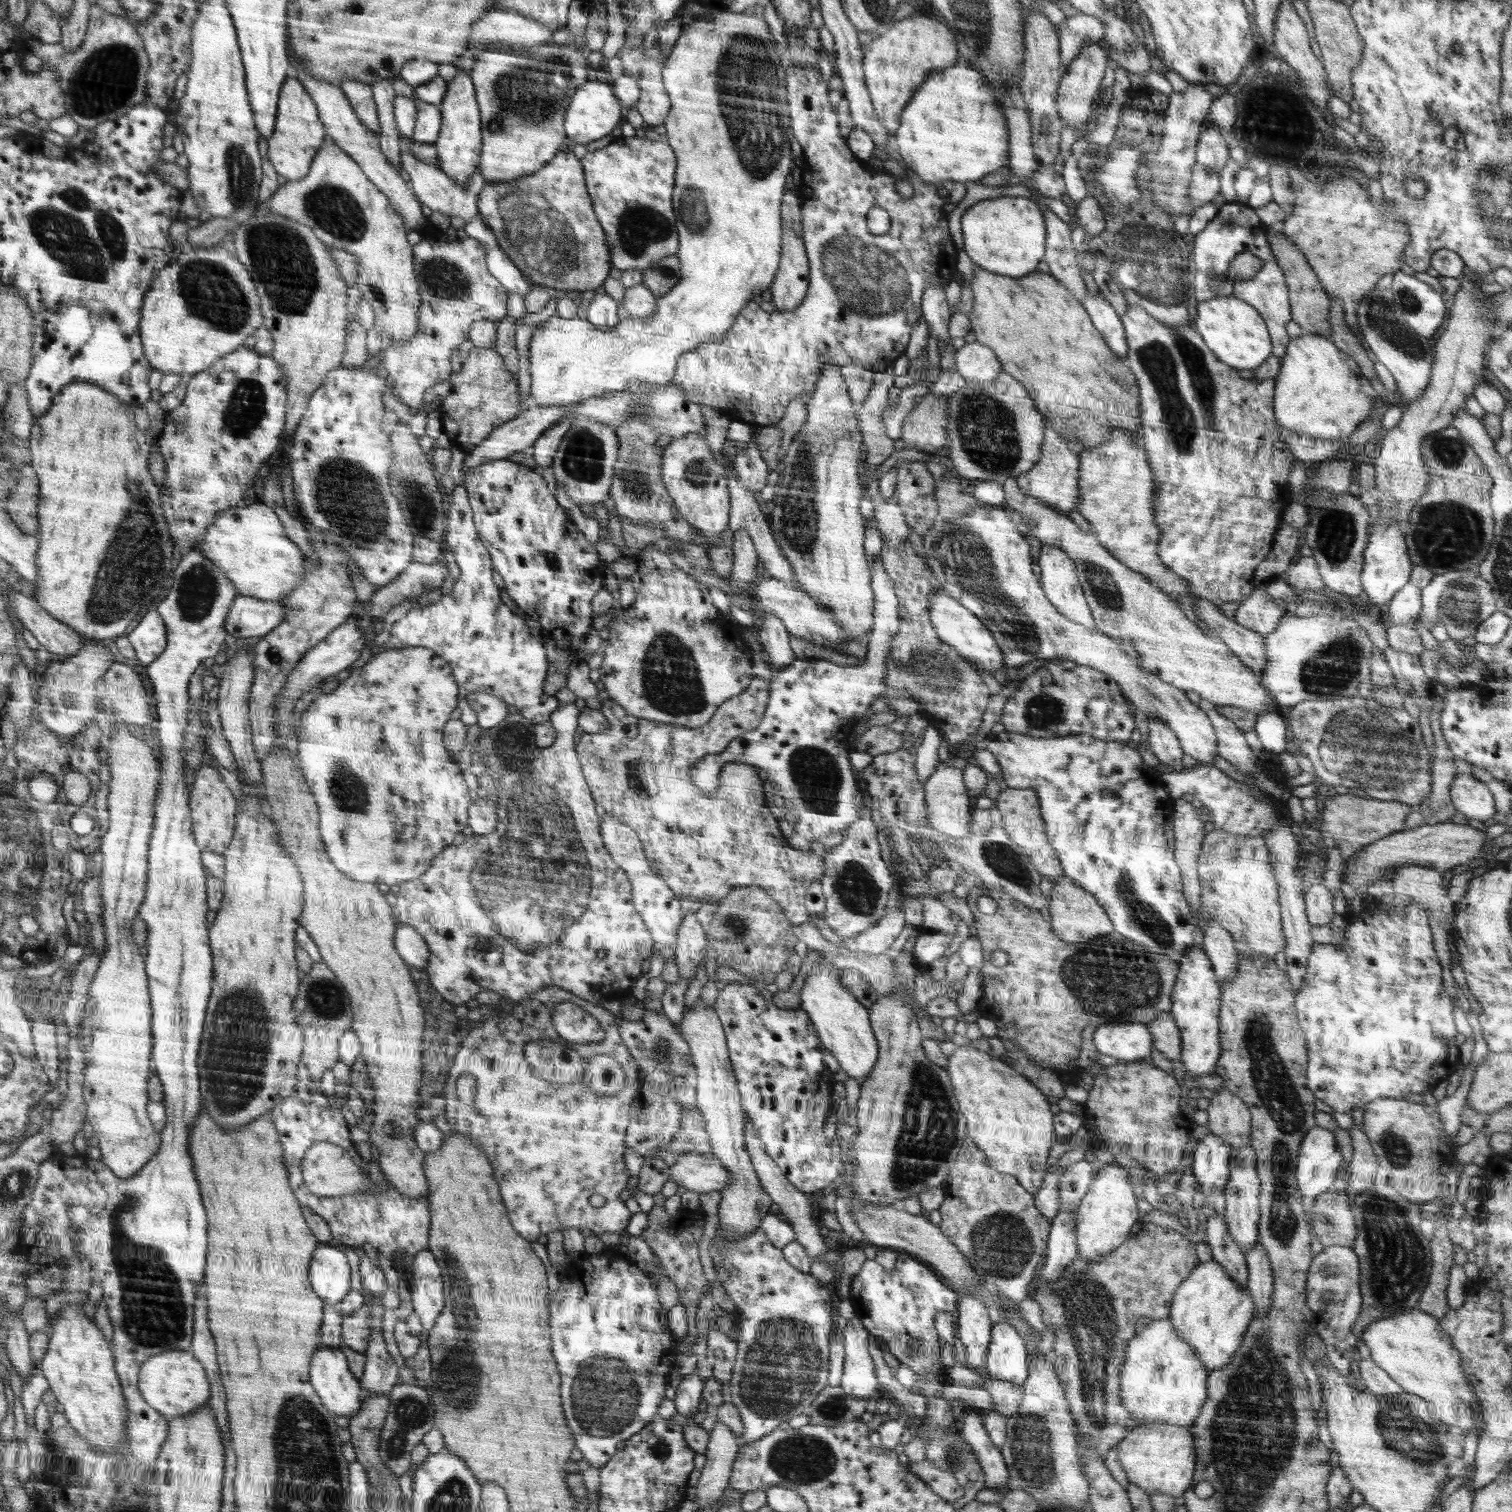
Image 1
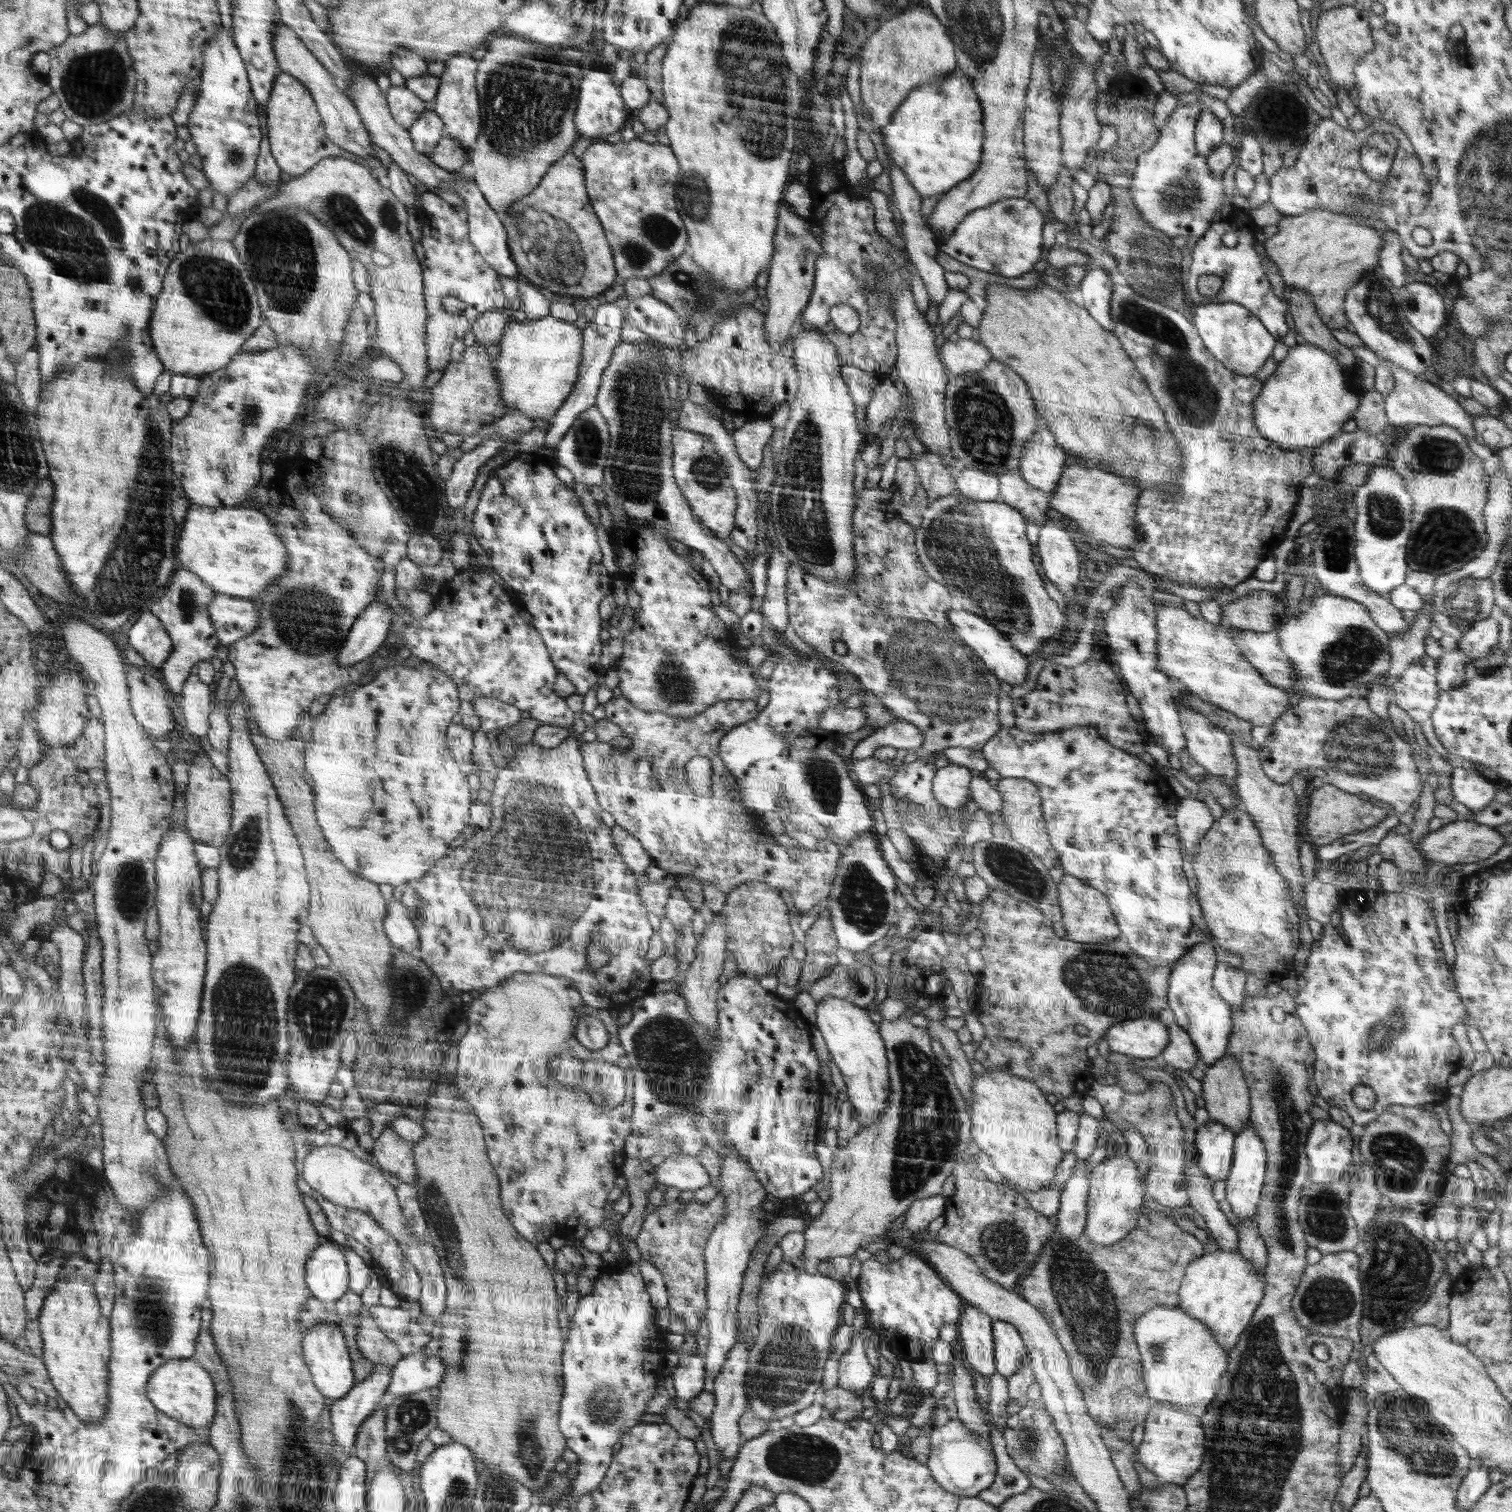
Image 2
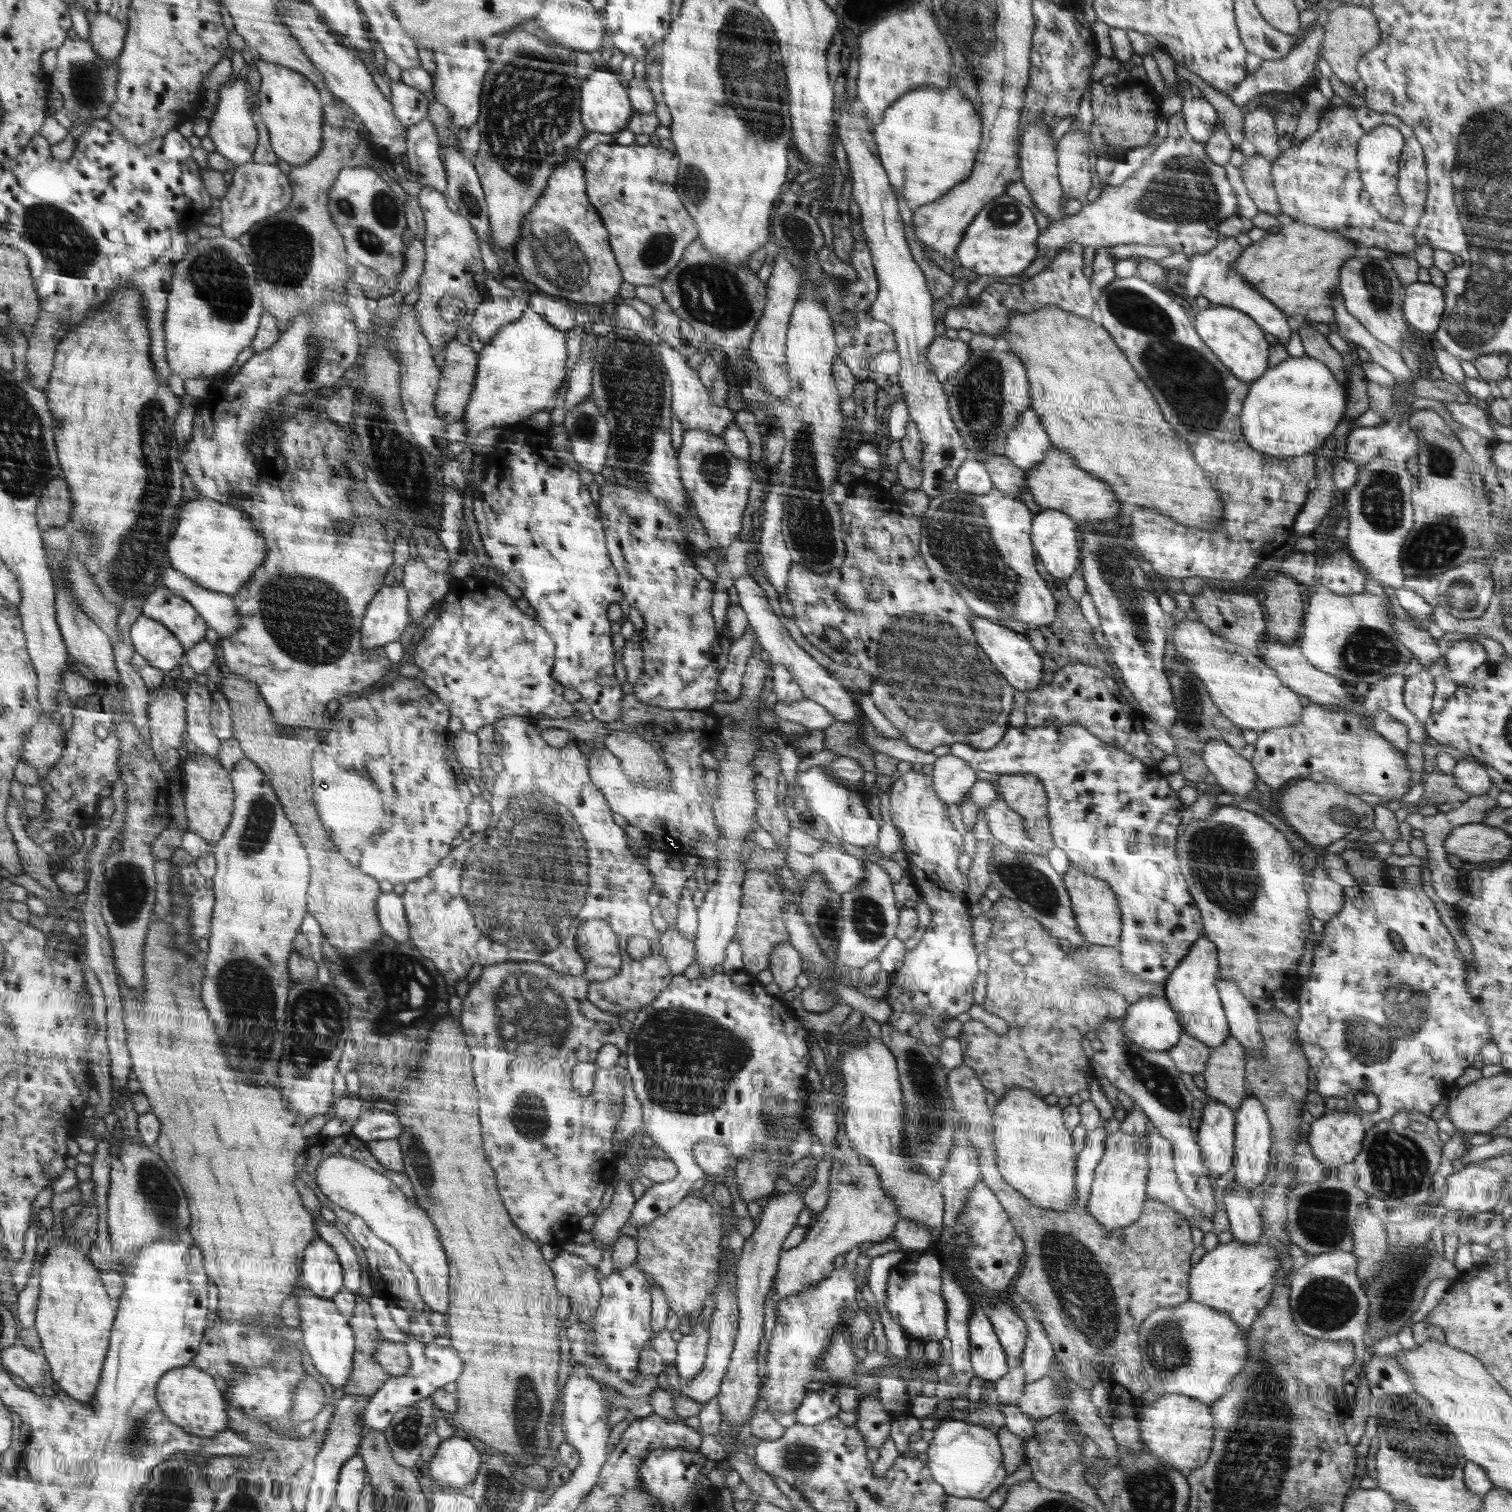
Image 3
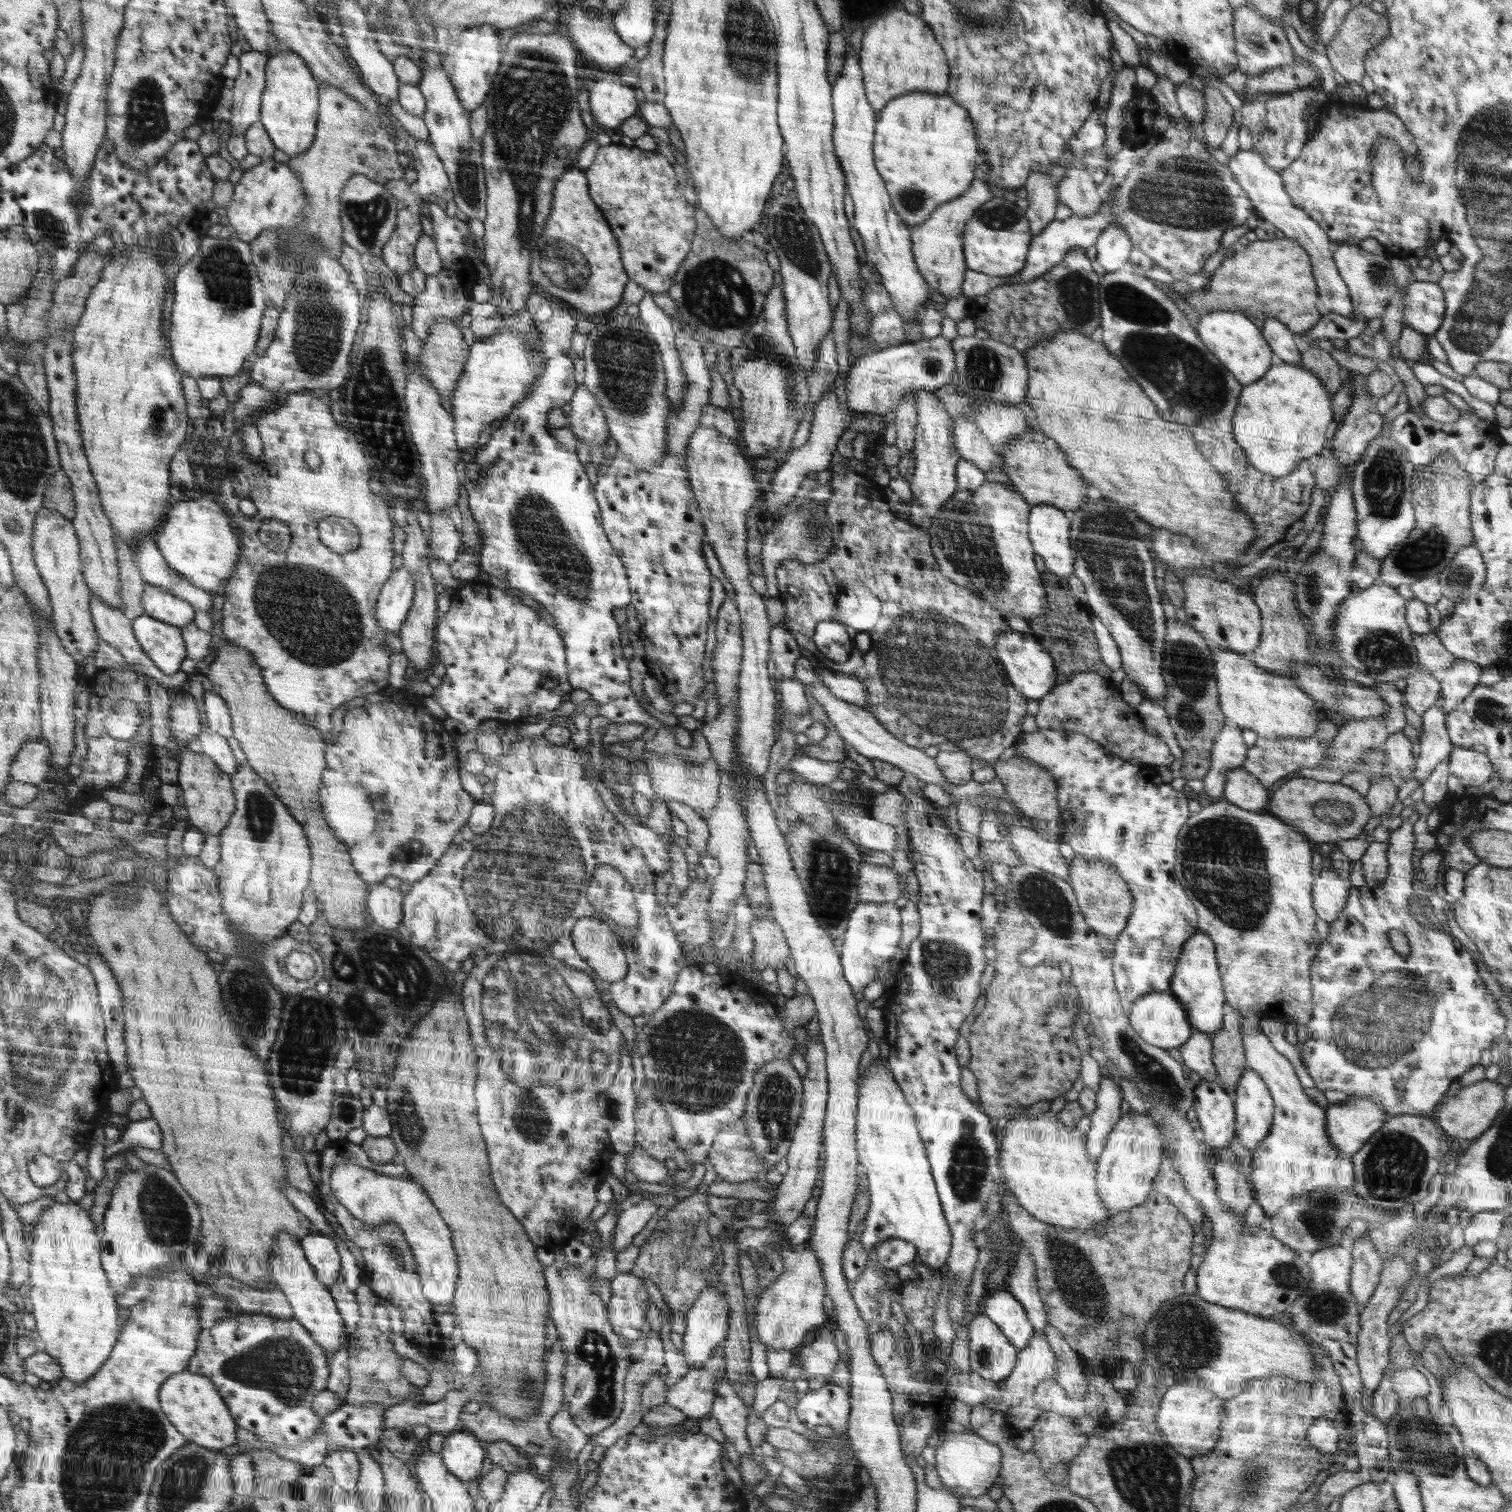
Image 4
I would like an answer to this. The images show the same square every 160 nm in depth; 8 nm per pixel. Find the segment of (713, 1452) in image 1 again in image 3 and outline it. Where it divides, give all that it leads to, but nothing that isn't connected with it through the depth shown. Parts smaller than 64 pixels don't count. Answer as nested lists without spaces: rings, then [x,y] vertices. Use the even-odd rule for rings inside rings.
[[[802,1191],[775,1193],[766,1201],[763,1201],[762,1207],[762,1212],[755,1221],[756,1228],[750,1238],[745,1240],[742,1256],[738,1258],[738,1262],[736,1263],[737,1286],[735,1293],[739,1309],[737,1335],[735,1338],[735,1345],[731,1354],[731,1361],[729,1362],[728,1371],[722,1380],[720,1391],[717,1394],[722,1421],[726,1421],[735,1429],[740,1428],[743,1422],[750,1417],[750,1414],[753,1411],[753,1406],[759,1397],[761,1380],[758,1377],[758,1362],[756,1361],[756,1358],[759,1356],[758,1343],[760,1342],[760,1338],[763,1336],[764,1301],[766,1301],[766,1296],[768,1296],[770,1285],[772,1285],[772,1281],[775,1281],[776,1274],[779,1271],[779,1259],[783,1253],[783,1243],[789,1236],[788,1232],[791,1232],[794,1229],[794,1224],[796,1224],[796,1218],[798,1218],[800,1210],[804,1208]]]

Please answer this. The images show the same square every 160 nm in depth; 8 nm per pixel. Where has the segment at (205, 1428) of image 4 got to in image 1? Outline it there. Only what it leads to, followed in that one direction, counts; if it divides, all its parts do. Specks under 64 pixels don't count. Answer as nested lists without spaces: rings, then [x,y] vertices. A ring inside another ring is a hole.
[[[191,1349],[172,1350],[151,1356],[139,1372],[138,1387],[143,1399],[167,1418],[191,1414],[211,1398],[211,1384],[206,1369]]]

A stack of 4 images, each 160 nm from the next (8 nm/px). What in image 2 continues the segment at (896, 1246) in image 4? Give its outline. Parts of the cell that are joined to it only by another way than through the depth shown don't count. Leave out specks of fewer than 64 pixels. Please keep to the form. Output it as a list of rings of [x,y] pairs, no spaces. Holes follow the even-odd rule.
[[[942,1195],[915,1200],[905,1212],[906,1220],[903,1226],[910,1232],[927,1231],[930,1222],[944,1214],[946,1203],[947,1198]]]

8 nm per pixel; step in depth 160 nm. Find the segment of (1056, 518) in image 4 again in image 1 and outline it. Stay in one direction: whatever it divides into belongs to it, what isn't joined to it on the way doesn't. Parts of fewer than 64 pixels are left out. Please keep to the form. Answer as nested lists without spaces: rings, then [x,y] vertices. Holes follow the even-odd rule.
[[[1043,544],[1037,563],[1042,575],[1040,584],[1057,611],[1082,626],[1093,628],[1095,620],[1068,553],[1058,545]]]

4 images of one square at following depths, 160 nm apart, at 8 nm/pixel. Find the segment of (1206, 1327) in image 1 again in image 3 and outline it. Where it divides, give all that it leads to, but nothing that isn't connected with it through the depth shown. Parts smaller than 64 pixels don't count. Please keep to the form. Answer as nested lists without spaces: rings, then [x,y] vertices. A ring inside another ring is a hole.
[[[1233,1240],[1228,1244],[1219,1244],[1211,1252],[1204,1254],[1190,1270],[1189,1300],[1204,1304],[1220,1314],[1226,1314],[1234,1320],[1234,1324],[1248,1331],[1260,1311],[1270,1303],[1274,1290],[1274,1275],[1278,1269],[1278,1254],[1266,1241],[1241,1243]]]

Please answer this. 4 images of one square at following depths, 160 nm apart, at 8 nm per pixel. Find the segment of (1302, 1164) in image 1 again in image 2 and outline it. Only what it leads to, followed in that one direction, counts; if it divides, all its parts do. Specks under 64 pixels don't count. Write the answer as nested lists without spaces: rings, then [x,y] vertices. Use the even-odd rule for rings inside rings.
[[[1332,1118],[1317,1120],[1305,1144],[1307,1161],[1312,1168],[1312,1181],[1326,1184],[1347,1174],[1352,1163],[1352,1134]]]

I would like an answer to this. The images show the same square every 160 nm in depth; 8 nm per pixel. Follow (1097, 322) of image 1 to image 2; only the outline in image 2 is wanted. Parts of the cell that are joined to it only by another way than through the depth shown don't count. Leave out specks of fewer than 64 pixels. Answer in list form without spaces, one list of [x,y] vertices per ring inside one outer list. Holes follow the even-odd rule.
[[[1094,266],[1080,282],[1079,290],[1084,300],[1084,309],[1107,331],[1113,332],[1114,323],[1110,317],[1110,299],[1113,282],[1102,267]]]

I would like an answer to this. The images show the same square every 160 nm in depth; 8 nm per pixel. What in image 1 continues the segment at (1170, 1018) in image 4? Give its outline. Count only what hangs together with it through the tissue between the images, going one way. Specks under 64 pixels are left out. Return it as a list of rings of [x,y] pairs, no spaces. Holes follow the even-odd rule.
[[[1145,1023],[1102,1024],[1093,1033],[1100,1054],[1114,1056],[1120,1062],[1150,1057],[1152,1035]]]

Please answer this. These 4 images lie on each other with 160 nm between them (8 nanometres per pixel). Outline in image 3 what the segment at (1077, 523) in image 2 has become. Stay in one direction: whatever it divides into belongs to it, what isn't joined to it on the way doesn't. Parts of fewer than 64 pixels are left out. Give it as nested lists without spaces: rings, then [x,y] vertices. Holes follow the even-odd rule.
[[[1050,448],[1045,459],[1035,464],[1026,472],[1027,488],[1038,506],[1043,509],[1054,509],[1080,524],[1098,524],[1104,520],[1118,518],[1120,502],[1116,500],[1111,486],[1108,483],[1092,476],[1074,463],[1074,459],[1060,449]]]

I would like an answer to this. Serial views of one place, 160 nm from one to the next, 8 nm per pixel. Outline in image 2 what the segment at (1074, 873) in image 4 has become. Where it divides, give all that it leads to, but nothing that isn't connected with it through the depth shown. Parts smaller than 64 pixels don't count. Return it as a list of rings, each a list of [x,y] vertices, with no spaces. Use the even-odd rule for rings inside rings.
[[[1065,873],[1059,883],[1060,912],[1066,926],[1066,938],[1074,942],[1096,943],[1103,940],[1114,940],[1121,936],[1115,916],[1108,906],[1106,896],[1098,889],[1092,888],[1086,881]]]

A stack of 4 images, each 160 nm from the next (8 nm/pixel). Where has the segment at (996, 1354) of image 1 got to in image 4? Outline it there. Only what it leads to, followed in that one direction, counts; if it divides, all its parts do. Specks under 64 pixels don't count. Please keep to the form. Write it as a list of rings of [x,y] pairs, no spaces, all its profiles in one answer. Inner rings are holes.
[[[988,1292],[981,1307],[984,1309],[984,1315],[1001,1328],[1004,1336],[1007,1336],[1018,1350],[1028,1346],[1035,1335],[1035,1328],[1028,1320],[1023,1304],[1016,1300],[1012,1292]]]

